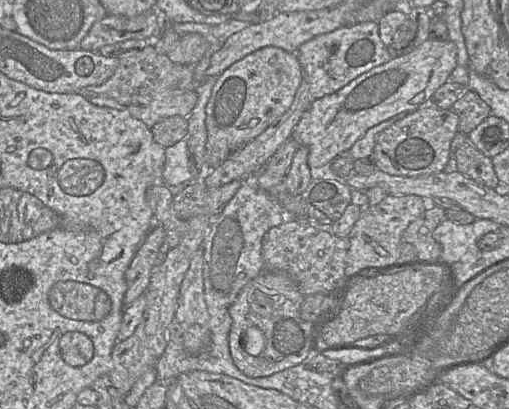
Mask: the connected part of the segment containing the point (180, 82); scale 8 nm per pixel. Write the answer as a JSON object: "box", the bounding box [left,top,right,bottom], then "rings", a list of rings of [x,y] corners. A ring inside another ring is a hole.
{"box":[78,43,198,128],"rings":[[[152,43],[142,49],[122,53],[118,56],[118,60],[119,65],[116,71],[106,82],[97,86],[82,88],[78,94],[96,106],[128,111],[131,116],[141,120],[149,128],[158,121],[171,116],[181,116],[187,119],[198,99],[193,65],[174,63],[167,55],[158,53]]]}

